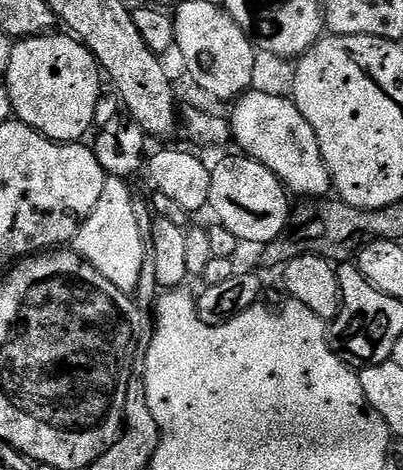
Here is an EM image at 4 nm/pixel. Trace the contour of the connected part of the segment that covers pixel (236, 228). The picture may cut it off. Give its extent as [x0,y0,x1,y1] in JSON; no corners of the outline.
[209,153,293,244]

